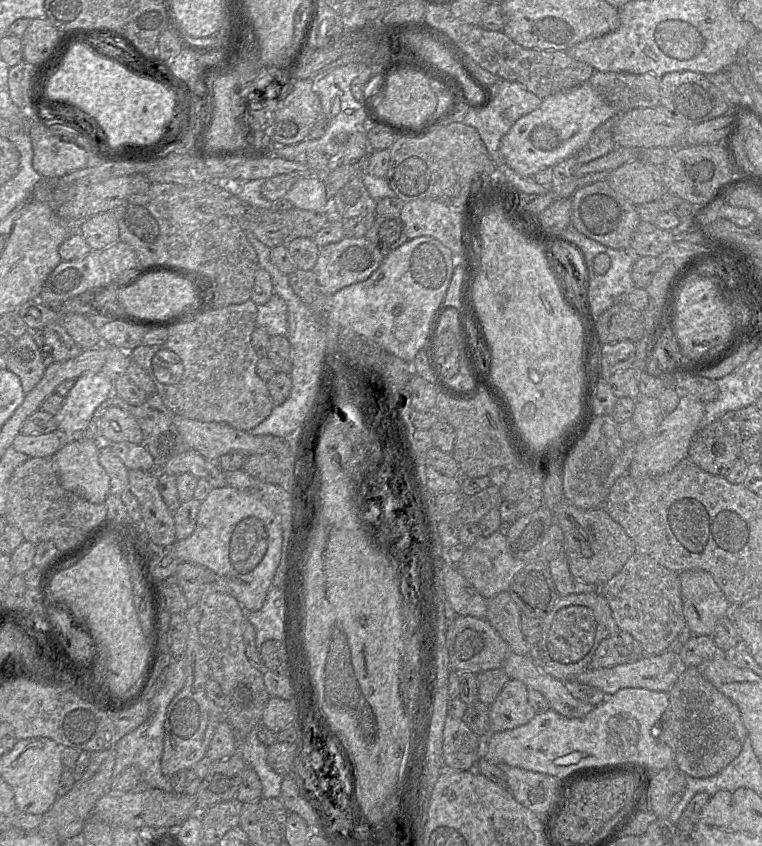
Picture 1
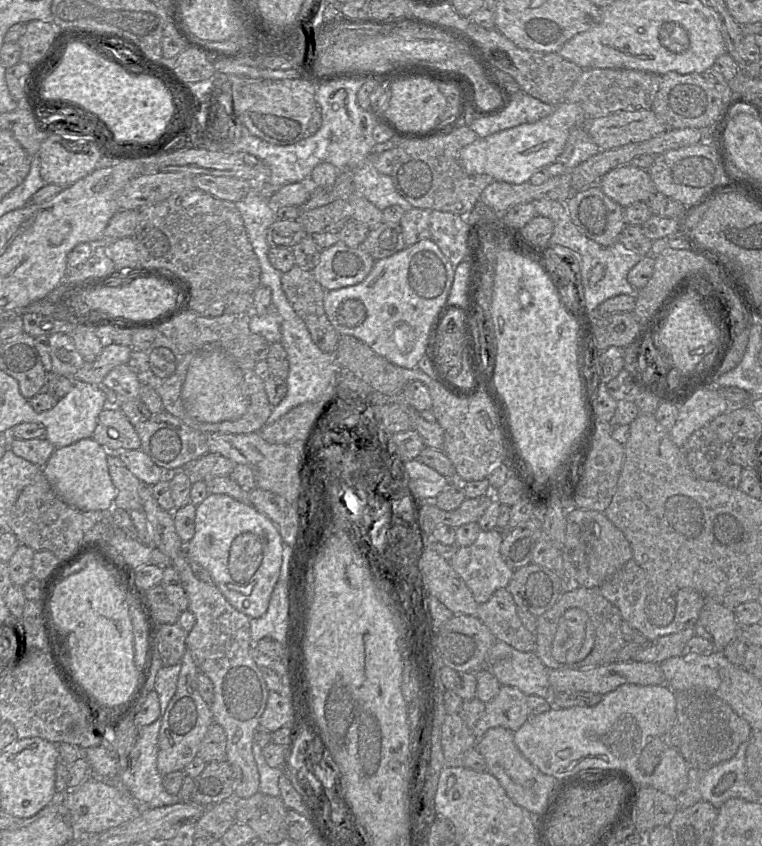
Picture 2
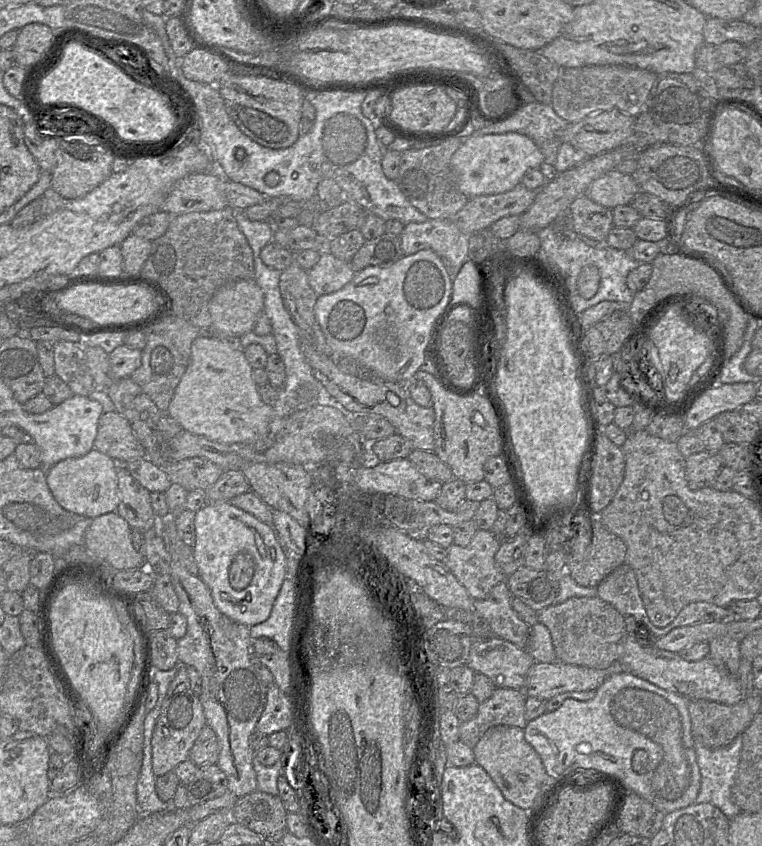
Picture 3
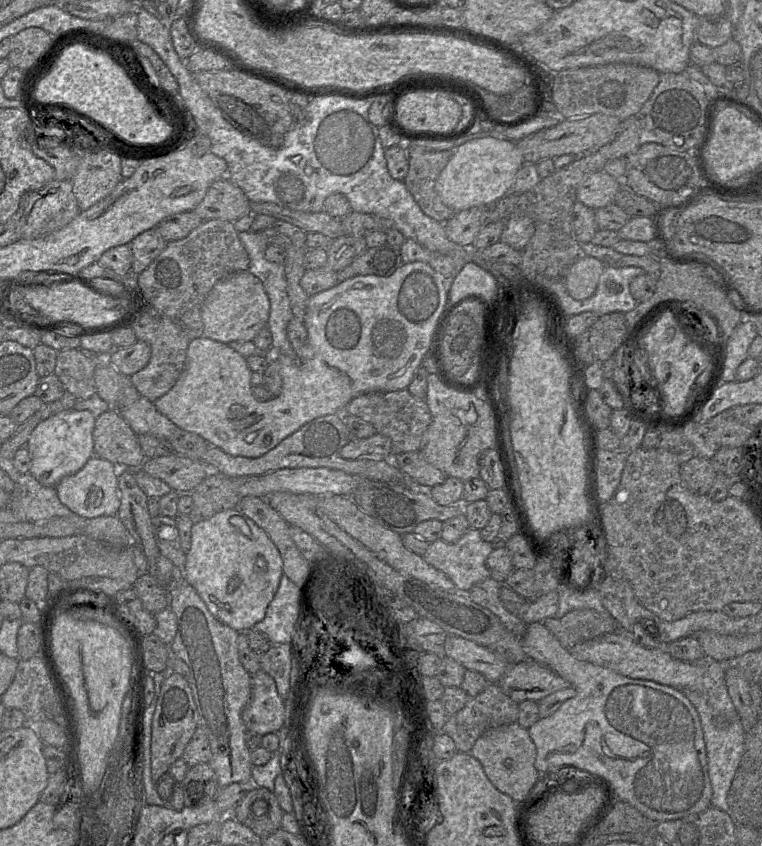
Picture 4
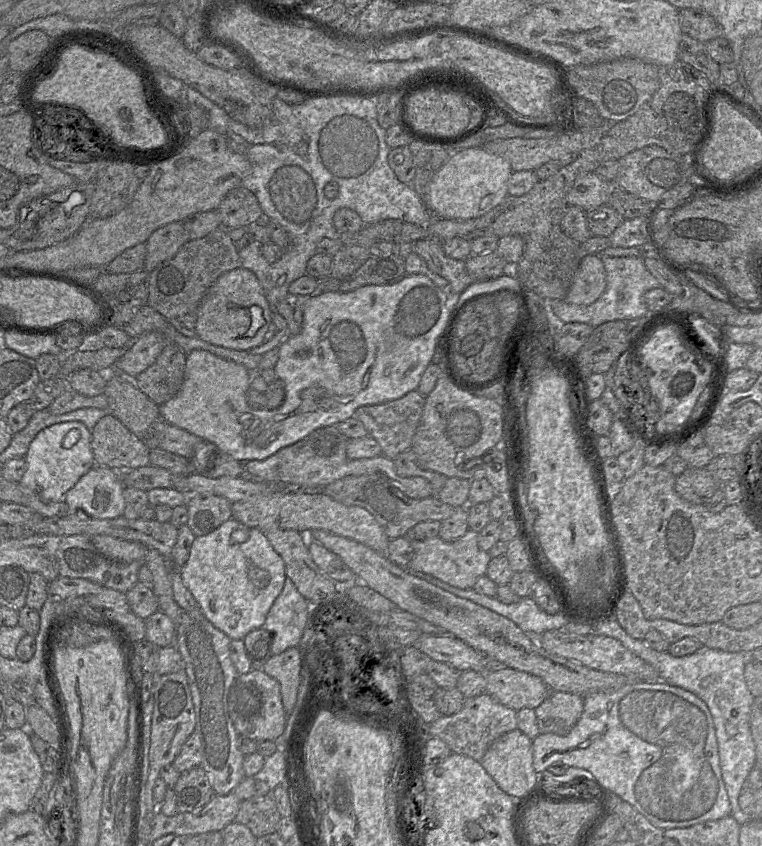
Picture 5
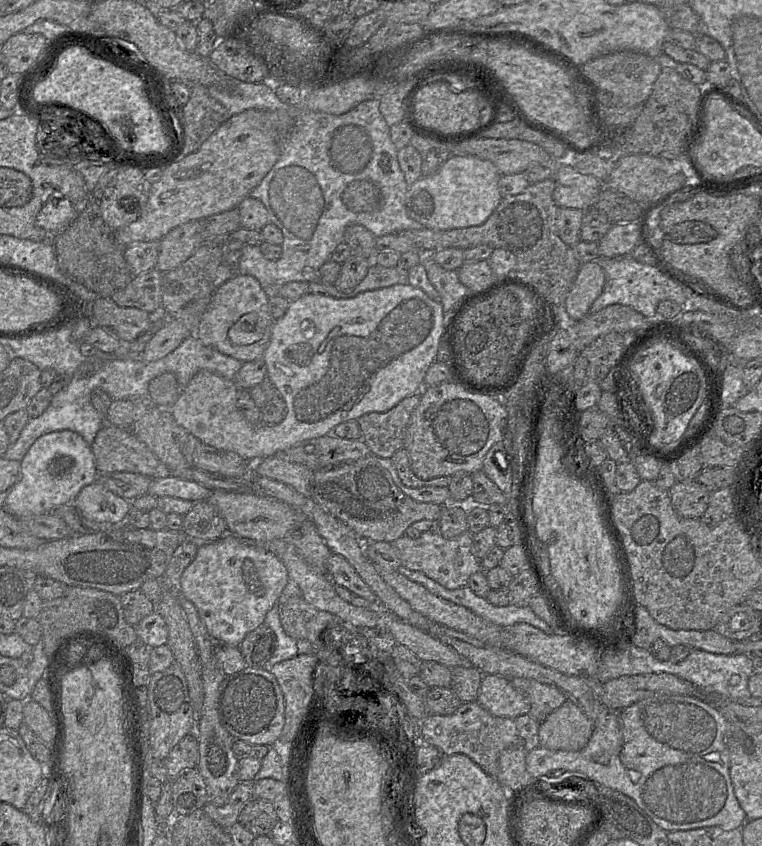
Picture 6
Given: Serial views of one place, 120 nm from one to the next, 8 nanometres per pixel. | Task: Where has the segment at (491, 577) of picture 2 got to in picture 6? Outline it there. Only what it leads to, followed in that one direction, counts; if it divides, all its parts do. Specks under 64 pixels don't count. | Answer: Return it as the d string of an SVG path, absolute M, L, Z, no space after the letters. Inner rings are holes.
M468 531L451 539L444 538L439 532L422 533L418 538L403 535L391 544L398 551L402 566L424 573L447 589L453 590L467 585L469 577L482 570L481 560L471 553L472 534Z

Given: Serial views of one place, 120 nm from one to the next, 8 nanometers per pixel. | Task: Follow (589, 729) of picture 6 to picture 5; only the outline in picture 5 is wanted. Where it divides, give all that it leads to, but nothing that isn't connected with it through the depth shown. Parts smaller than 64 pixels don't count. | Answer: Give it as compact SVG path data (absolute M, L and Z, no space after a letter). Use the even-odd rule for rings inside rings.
M551 692L536 709L540 733L567 735L580 719L584 697L567 692Z

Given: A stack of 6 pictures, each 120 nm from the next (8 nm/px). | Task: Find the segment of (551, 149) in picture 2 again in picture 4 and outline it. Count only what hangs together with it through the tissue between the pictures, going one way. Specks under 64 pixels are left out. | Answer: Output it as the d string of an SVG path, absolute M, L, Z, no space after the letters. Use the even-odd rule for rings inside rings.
M492 136L473 139L454 150L436 180L435 190L442 203L454 213L491 205L511 191L515 175L524 164L516 142Z

